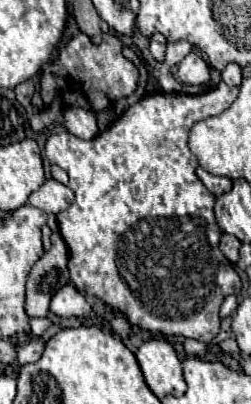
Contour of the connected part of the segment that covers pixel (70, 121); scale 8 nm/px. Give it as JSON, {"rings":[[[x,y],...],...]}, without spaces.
{"rings":[[[70,106],[64,110],[64,126],[70,134],[82,138],[82,140],[92,140],[98,136],[98,124],[94,112],[78,106]]]}

